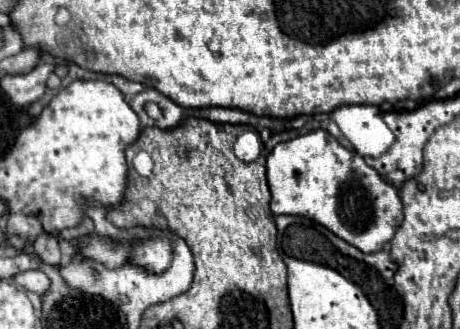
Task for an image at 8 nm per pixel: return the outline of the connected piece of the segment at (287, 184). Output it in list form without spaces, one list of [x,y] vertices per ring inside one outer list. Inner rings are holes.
[[[321,129],[279,143],[267,157],[267,181],[271,189],[271,211],[275,215],[303,215],[317,221],[363,253],[381,251],[383,245],[393,239],[403,221],[403,203],[397,189],[383,181],[379,173],[363,161],[363,157],[345,149],[335,137]]]

